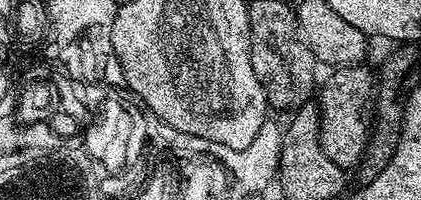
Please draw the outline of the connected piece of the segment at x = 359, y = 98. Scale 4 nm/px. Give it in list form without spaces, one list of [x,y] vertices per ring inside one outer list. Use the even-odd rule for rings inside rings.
[[[366,64],[344,65],[336,68],[327,78],[322,78],[317,89],[319,107],[319,142],[321,151],[329,155],[337,167],[345,171],[358,166],[367,149],[367,139],[373,124],[373,98],[377,88],[377,77],[366,69]]]

